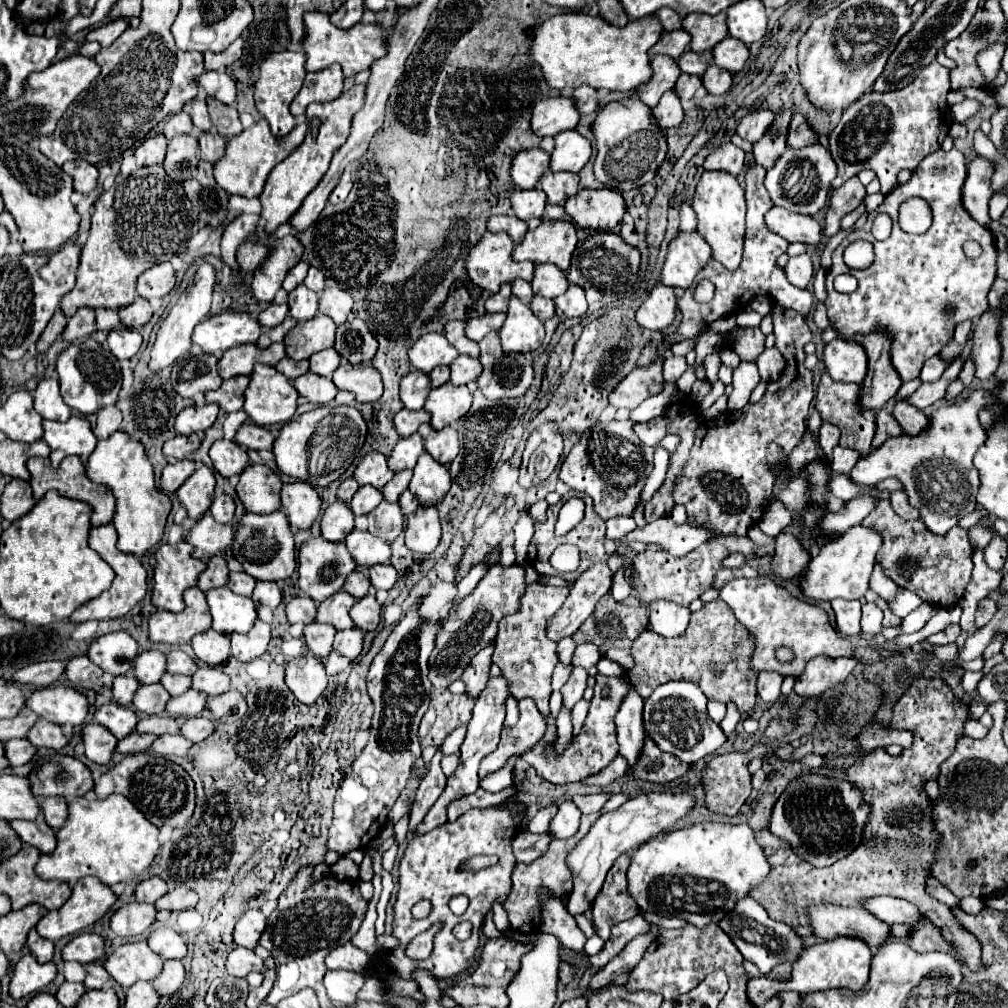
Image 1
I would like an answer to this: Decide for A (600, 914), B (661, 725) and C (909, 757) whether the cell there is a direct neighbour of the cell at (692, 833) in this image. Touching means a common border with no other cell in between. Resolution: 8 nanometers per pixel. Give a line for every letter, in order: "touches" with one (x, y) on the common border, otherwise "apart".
A: touches (627, 888)
B: apart
C: touches (765, 859)

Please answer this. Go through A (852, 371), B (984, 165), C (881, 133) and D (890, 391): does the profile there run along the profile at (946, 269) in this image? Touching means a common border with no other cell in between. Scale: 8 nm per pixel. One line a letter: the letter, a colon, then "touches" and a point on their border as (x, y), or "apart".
A: touches (844, 339)
B: touches (963, 205)
C: touches (925, 157)
D: touches (889, 349)

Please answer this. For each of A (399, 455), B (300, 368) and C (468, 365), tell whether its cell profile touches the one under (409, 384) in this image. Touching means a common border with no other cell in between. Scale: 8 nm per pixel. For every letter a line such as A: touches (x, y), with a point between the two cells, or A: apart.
A: apart
B: apart
C: apart

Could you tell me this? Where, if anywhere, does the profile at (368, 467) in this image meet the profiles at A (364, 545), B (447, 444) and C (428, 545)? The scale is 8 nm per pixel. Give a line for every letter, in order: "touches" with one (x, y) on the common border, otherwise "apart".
A: apart
B: apart
C: apart

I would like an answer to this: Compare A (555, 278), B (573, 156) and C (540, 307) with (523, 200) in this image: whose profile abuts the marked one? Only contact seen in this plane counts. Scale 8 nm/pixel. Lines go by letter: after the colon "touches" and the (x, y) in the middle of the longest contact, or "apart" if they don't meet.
A: apart
B: apart
C: apart

